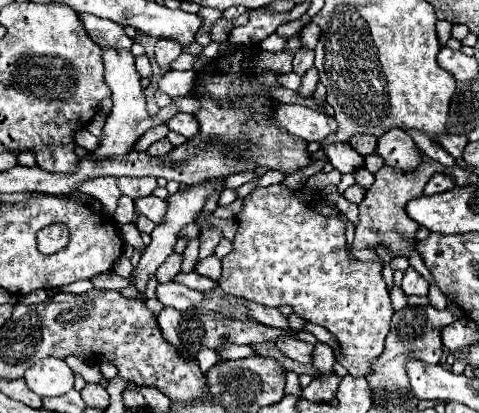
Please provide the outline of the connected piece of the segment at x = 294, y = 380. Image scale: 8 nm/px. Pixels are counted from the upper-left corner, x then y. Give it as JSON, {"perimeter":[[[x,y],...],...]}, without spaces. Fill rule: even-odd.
{"perimeter":[[[288,369],[284,371],[284,375],[286,375],[286,393],[288,395],[300,395],[302,389],[298,385],[298,375],[294,371],[288,371]]]}

